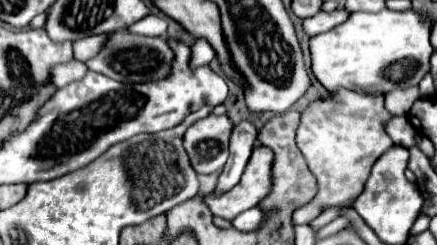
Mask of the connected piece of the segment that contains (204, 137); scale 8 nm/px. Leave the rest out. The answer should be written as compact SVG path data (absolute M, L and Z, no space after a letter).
M207 115L187 129L183 147L191 159L191 167L195 167L195 173L207 175L223 169L229 155L227 145L231 129L233 125L225 115Z

